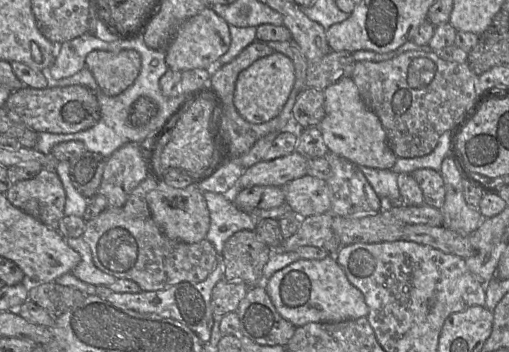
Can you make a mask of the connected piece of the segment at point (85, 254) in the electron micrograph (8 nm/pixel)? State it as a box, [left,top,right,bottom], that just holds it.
[65,238,117,286]

